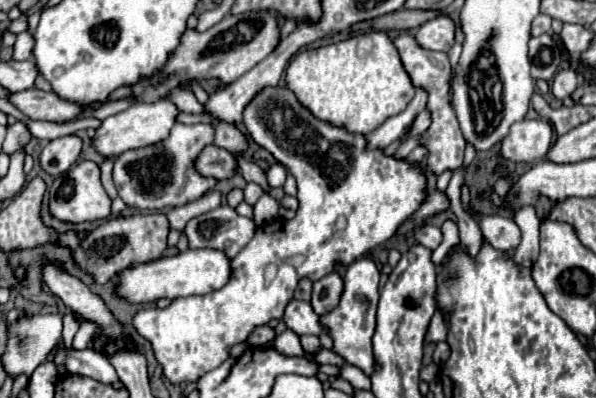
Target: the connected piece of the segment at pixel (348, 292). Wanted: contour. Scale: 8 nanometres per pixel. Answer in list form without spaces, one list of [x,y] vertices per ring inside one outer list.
[[[359,258],[347,268],[345,292],[341,296],[339,306],[335,310],[331,310],[327,316],[321,316],[323,324],[329,330],[329,336],[333,338],[333,350],[341,358],[345,358],[345,362],[361,368],[367,376],[371,374],[371,368],[375,368],[371,336],[375,332],[377,302],[379,302],[379,270],[373,260]]]

